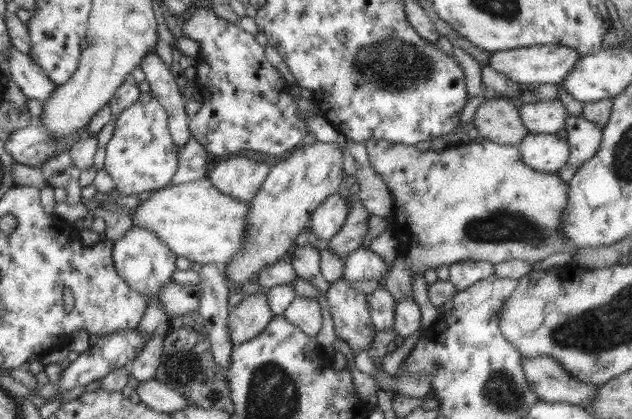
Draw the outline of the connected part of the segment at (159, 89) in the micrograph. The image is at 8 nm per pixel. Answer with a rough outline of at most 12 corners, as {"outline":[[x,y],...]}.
{"outline":[[156,52],[139,67],[167,112],[179,153],[191,135],[186,98]]}

